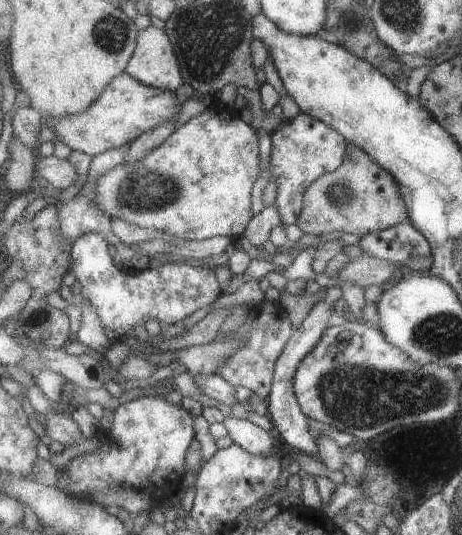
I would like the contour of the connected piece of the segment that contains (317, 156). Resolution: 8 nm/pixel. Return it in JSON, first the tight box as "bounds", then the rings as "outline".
{"bounds":[270,111,349,224],"outline":[[[300,111],[295,117],[284,119],[270,134],[271,157],[270,178],[276,179],[277,196],[274,204],[278,208],[282,224],[297,224],[304,204],[306,188],[326,172],[334,172],[347,156],[349,145],[340,132],[328,128],[324,122],[314,120],[309,113]]]}

